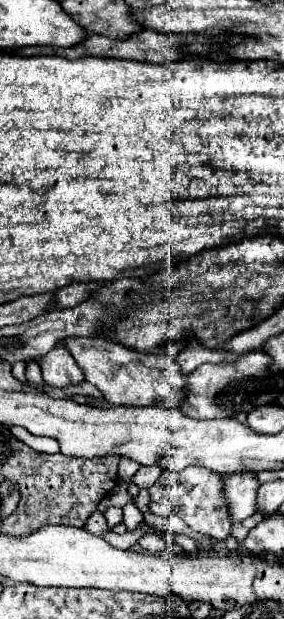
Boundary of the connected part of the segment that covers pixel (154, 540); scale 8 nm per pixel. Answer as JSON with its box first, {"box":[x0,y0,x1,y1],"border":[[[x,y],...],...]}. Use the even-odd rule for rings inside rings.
{"box":[139,533,165,553],"border":[[[149,533],[145,535],[143,539],[139,539],[139,545],[151,553],[163,553],[165,551],[165,539],[155,535],[155,533]]]}

